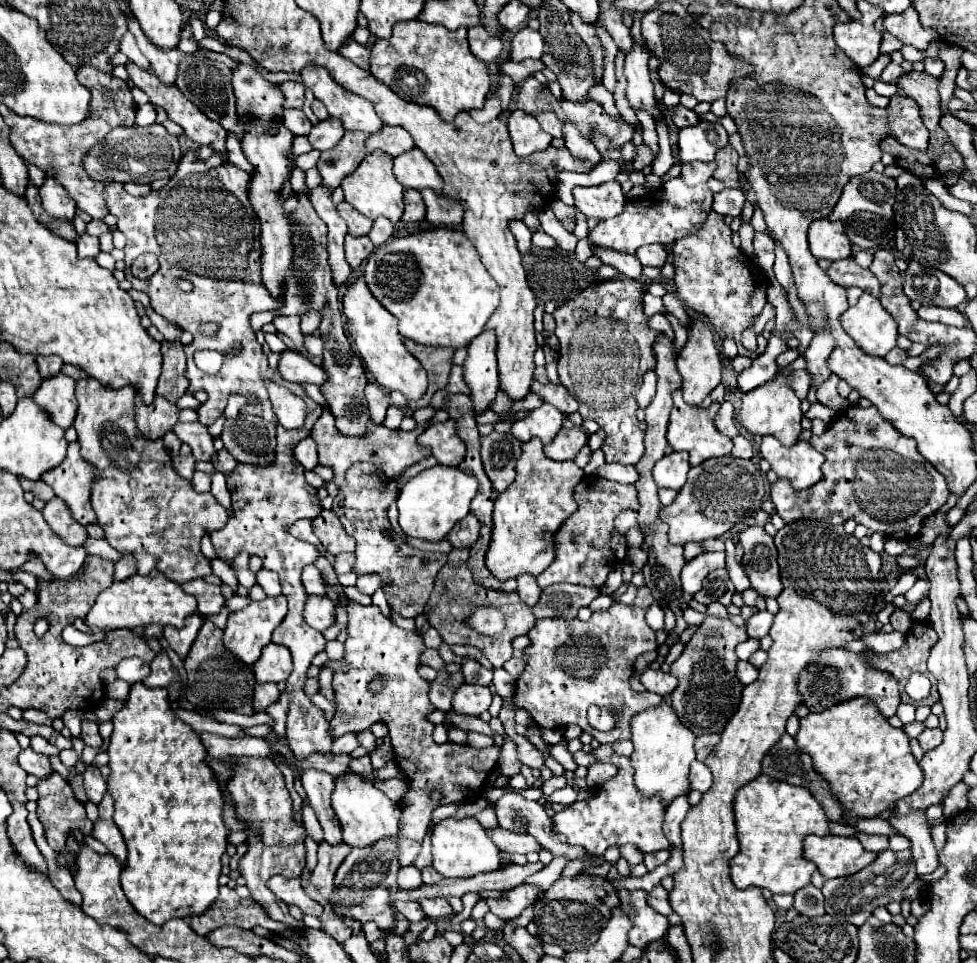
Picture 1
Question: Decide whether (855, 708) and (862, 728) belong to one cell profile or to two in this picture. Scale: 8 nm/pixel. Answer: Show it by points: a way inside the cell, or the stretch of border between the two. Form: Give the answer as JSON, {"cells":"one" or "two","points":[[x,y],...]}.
{"cells":"one","points":[[855,718]]}

